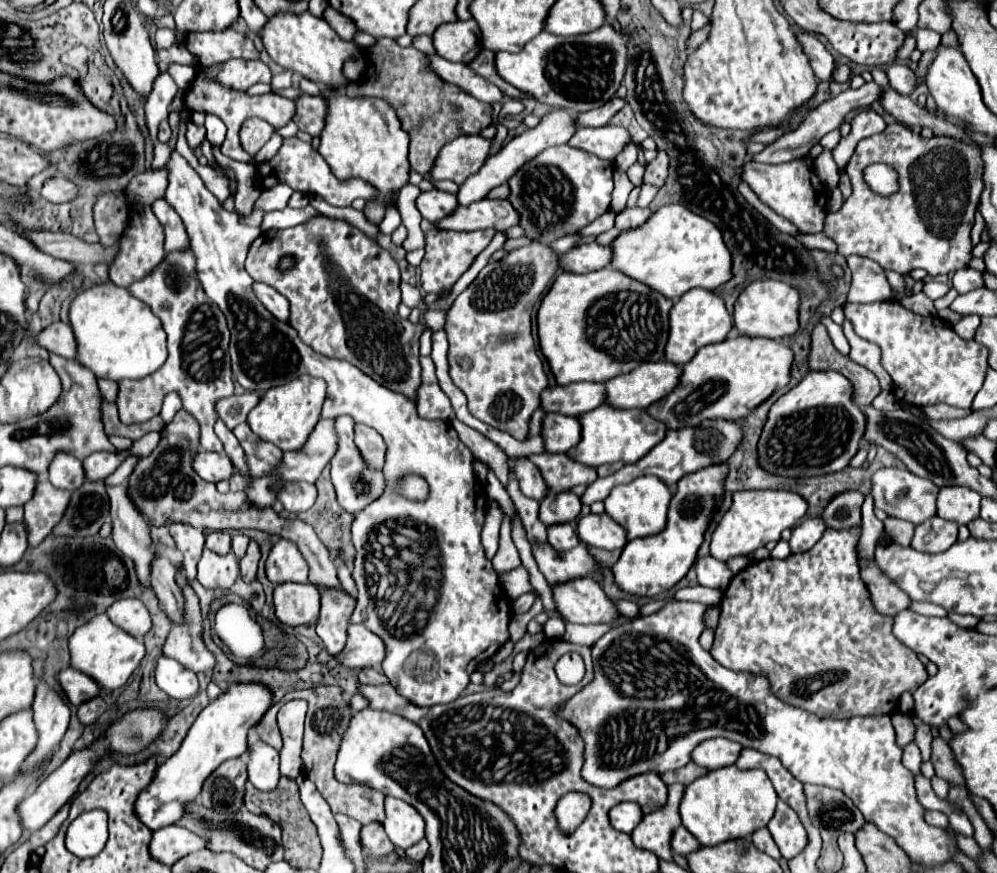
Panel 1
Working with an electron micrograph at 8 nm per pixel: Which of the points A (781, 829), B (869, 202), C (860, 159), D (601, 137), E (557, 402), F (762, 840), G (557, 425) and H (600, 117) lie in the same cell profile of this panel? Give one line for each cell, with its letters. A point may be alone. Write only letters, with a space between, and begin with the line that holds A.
A
B C
D
E
F
G
H

